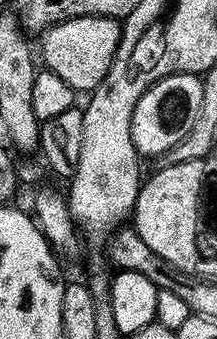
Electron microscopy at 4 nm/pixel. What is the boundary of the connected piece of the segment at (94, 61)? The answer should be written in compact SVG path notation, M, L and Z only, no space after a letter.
M75 17L74 19L57 23L40 36L41 51L39 47L39 55L40 58L41 55L45 58L44 66L48 68L48 70L55 72L59 77L63 77L63 81L67 81L67 85L71 85L74 92L81 93L81 91L85 91L84 93L89 93L92 92L92 90L99 85L99 82L103 81L103 77L107 75L107 71L113 63L114 57L117 55L122 34L122 24L113 18Z

